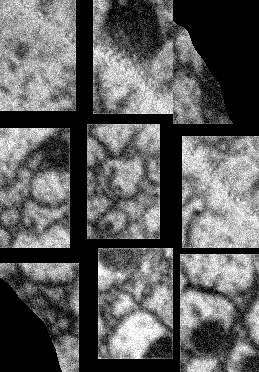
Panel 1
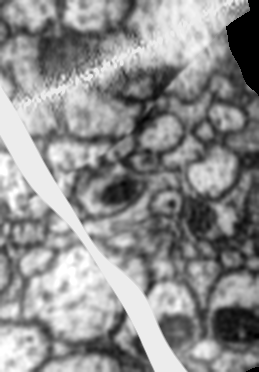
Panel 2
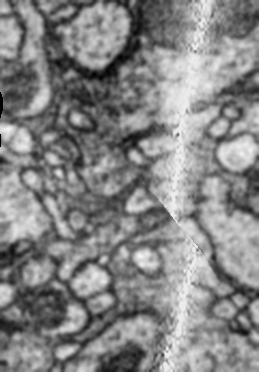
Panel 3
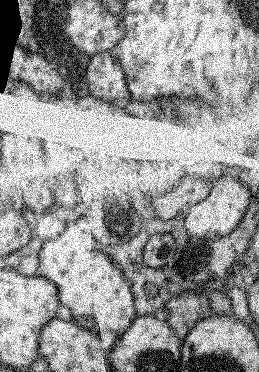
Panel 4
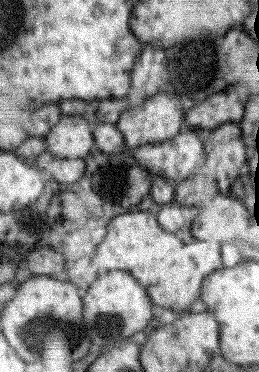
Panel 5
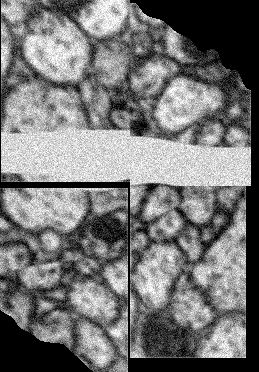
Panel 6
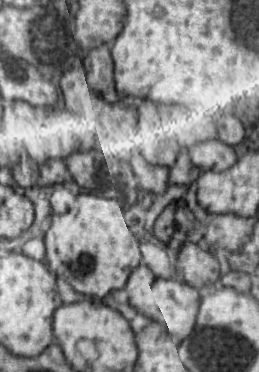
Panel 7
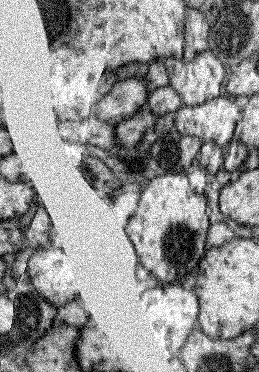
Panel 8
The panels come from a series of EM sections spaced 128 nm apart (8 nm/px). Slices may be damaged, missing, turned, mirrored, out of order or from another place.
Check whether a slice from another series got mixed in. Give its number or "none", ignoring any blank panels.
3

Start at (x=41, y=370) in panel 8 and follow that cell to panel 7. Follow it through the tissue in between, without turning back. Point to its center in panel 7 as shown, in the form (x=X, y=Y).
(x=161, y=368)

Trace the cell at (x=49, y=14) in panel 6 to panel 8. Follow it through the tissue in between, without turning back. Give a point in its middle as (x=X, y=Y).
(x=54, y=274)

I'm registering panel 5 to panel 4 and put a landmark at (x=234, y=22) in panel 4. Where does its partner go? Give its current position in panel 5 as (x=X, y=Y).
(x=24, y=44)

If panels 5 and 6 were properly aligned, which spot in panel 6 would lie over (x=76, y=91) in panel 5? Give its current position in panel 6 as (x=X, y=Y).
(x=226, y=235)

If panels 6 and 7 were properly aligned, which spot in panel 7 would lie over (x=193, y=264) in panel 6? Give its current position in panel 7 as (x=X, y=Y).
(x=135, y=103)

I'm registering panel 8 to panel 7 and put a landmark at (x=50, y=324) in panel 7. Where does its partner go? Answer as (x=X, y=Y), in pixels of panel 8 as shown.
(x=204, y=310)

